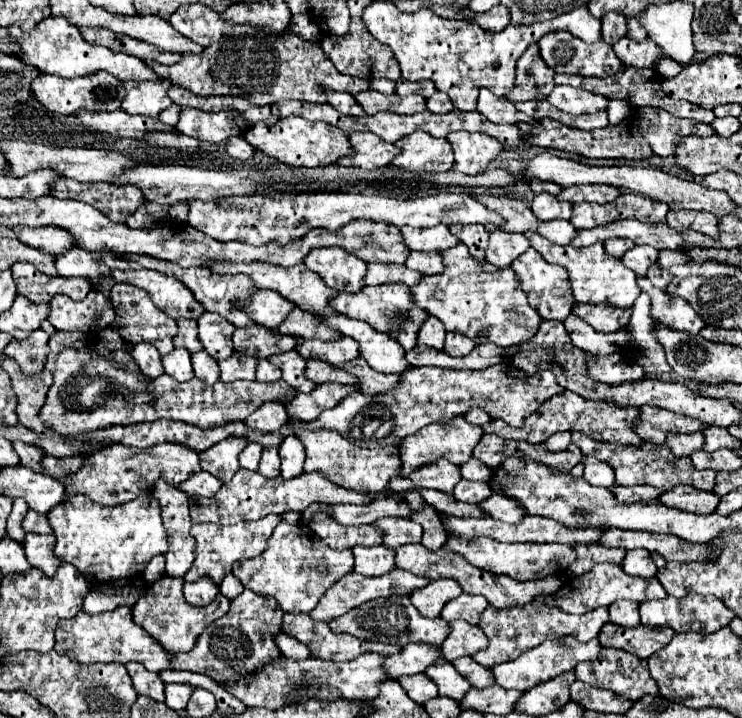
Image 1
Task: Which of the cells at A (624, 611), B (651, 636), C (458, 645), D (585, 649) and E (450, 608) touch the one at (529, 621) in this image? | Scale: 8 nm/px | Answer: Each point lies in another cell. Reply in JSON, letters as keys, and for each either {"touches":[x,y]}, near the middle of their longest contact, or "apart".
{"A":{"touches":[607,614]},"B":{"touches":[600,629]},"C":{"touches":[486,637]},"D":{"touches":[545,641]},"E":{"touches":[482,613]}}

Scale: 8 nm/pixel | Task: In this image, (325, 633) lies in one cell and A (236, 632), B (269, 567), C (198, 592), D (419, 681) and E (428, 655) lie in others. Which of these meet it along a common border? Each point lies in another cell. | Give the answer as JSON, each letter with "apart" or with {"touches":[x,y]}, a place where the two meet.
{"A":{"touches":[282,621]},"B":{"touches":[296,613]},"C":"apart","D":"apart","E":{"touches":[395,653]}}

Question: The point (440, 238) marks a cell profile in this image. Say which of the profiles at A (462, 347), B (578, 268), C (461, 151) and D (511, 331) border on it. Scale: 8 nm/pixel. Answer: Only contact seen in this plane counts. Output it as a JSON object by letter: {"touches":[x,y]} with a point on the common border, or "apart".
{"A":"apart","B":"apart","C":"apart","D":{"touches":[449,248]}}

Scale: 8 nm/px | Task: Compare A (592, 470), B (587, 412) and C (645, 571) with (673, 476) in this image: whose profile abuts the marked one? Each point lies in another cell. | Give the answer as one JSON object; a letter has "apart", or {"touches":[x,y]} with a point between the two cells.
{"A":{"touches":[604,463]},"B":{"touches":[607,442]},"C":"apart"}

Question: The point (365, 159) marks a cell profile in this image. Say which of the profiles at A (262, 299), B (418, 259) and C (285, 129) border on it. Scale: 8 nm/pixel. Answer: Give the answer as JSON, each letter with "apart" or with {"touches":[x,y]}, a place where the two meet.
{"A":"apart","B":"apart","C":{"touches":[350,145]}}

